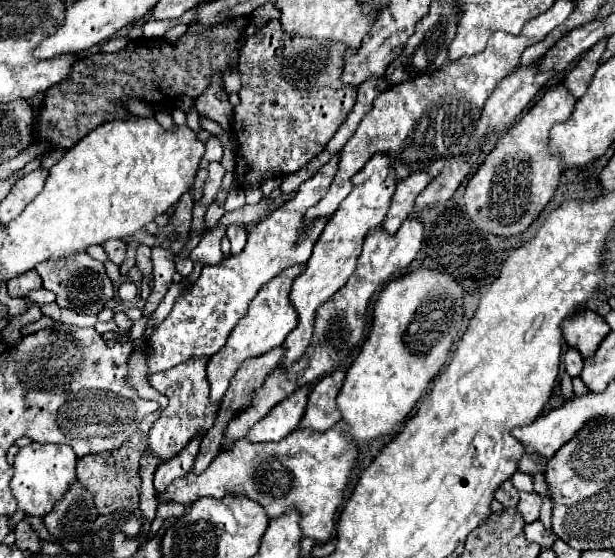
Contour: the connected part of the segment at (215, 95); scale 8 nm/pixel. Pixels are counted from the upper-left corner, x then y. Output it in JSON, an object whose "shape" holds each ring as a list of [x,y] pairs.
{"shape":[[[217,73],[217,77],[213,77],[209,89],[195,99],[195,107],[199,111],[201,117],[207,119],[217,119],[217,123],[225,129],[231,127],[231,119],[233,119],[233,107],[227,101],[227,93],[223,89],[223,79]]]}

